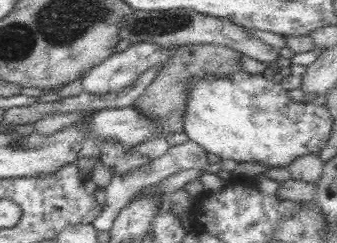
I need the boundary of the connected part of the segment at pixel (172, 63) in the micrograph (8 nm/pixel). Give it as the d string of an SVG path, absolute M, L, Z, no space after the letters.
M216 44L208 45L187 45L178 47L175 55L158 71L156 78L144 88L144 92L138 96L138 100L132 102L132 107L154 119L160 125L158 136L168 136L173 132L182 131L182 118L186 108L186 96L188 96L188 84L198 80L204 74L213 76L226 76L241 70L240 54L228 46Z

